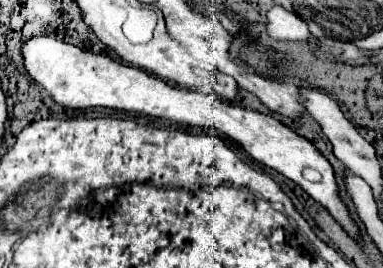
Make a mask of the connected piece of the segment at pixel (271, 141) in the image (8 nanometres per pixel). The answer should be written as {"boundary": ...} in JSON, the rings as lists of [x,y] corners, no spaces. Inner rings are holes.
{"boundary":[[[55,37],[29,39],[23,45],[23,59],[25,59],[27,73],[43,89],[49,91],[53,101],[65,107],[71,107],[71,109],[113,107],[113,109],[169,119],[179,125],[211,127],[227,135],[229,139],[239,143],[257,163],[263,163],[283,173],[287,179],[295,181],[303,191],[307,191],[317,203],[327,207],[327,211],[333,215],[333,219],[337,219],[337,223],[345,229],[345,233],[349,233],[351,239],[361,237],[357,223],[351,219],[351,213],[339,195],[339,187],[337,187],[335,171],[331,163],[323,157],[323,153],[319,153],[319,149],[311,141],[297,135],[275,117],[245,109],[235,103],[227,103],[219,99],[215,93],[203,95],[197,91],[171,87],[159,77],[153,77],[143,69],[123,65],[119,61],[113,61],[107,55],[95,55],[95,53],[83,51]]]}

